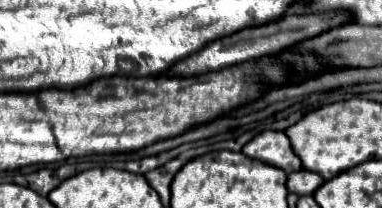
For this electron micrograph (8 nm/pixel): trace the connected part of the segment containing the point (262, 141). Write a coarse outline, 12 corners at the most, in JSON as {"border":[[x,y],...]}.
{"border":[[263,131],[241,149],[287,173],[303,167],[283,131]]}

